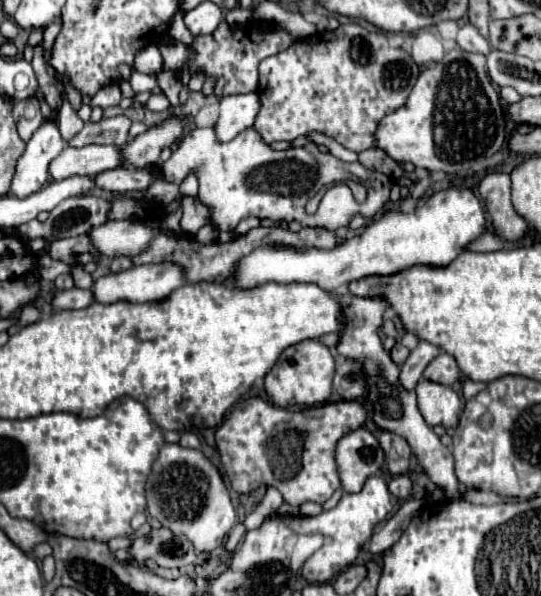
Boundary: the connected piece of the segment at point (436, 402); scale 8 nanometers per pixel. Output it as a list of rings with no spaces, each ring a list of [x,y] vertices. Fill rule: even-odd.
[[[422,378],[416,384],[416,394],[418,394],[418,408],[428,426],[442,424],[444,428],[452,428],[458,424],[460,398],[450,386]]]

